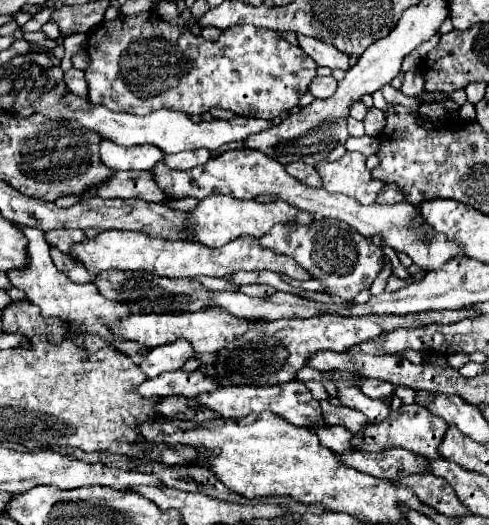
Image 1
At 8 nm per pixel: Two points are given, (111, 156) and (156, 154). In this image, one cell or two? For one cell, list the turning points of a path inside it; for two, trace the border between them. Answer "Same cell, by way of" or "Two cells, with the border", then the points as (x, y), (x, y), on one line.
Same cell, by way of (130, 155)

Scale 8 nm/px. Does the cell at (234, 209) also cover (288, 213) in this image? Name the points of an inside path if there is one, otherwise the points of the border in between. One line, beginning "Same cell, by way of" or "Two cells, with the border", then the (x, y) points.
Same cell, by way of (259, 215)

